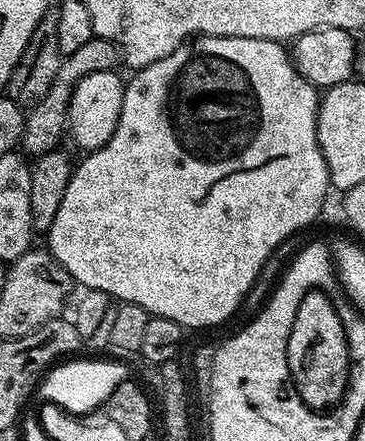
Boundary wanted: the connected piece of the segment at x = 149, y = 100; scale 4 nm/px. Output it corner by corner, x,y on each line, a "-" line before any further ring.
206,36
196,37
194,40
188,40
182,46
178,46
173,52
169,52
169,56
165,56
161,60
157,60
153,64
143,67
142,70
134,71
130,75
129,81
126,83
123,91
123,103
121,104
121,120
117,120
117,128
113,132
113,136
101,148
90,151
86,155
87,158
83,163
76,165
71,171
71,179
69,180
69,188
65,188
65,196
61,199
61,204
57,207
57,217
53,220
53,224
45,231
46,249
50,250
51,255
57,260
57,264
61,264
61,268
65,268
65,272
69,272
69,276
80,287
88,290
100,290
101,292
109,292
109,296
113,296
120,303
132,302
141,308
145,308
148,314
152,316
165,316
169,320
173,320
177,325
184,328
199,330
202,326
219,326
226,318
231,318
243,305
243,299
250,292
251,286
259,279
262,266
269,260
275,249
284,245
288,241
286,239
290,234
295,234
298,230
303,230
319,213
323,210
323,197
326,196
327,190
331,186
329,180
329,172
325,164
325,156
319,147
317,140
317,116
319,115
319,99
320,91
309,80
305,80
305,76
301,76
297,72
295,63
291,61
288,47
281,42
273,40
265,40
264,38
209,38

